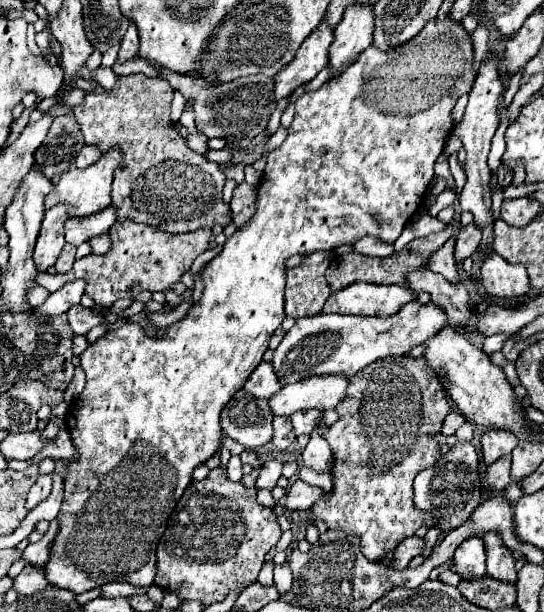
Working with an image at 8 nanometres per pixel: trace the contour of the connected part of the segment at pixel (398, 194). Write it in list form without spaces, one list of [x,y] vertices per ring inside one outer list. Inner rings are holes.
[[[446,16],[442,22],[432,20],[428,22],[420,34],[416,34],[410,42],[396,46],[390,52],[378,50],[374,44],[366,48],[356,62],[352,62],[342,76],[330,78],[326,84],[322,84],[314,92],[306,92],[296,100],[296,114],[294,122],[290,126],[290,134],[284,140],[284,144],[268,154],[268,162],[264,168],[262,184],[258,186],[258,210],[252,216],[252,220],[236,230],[232,238],[226,240],[222,252],[208,262],[208,266],[202,272],[204,280],[204,292],[200,298],[200,304],[196,308],[190,308],[190,312],[176,324],[166,328],[166,334],[162,338],[148,336],[138,324],[124,324],[116,330],[108,330],[102,338],[98,338],[94,344],[88,344],[88,348],[80,354],[80,366],[86,372],[86,386],[82,394],[76,398],[74,406],[68,408],[66,424],[72,436],[74,446],[78,448],[78,458],[74,462],[68,462],[70,474],[64,480],[64,502],[62,510],[58,514],[60,532],[52,546],[52,558],[46,564],[46,578],[50,584],[70,590],[74,594],[82,594],[88,590],[94,590],[106,582],[128,582],[132,586],[150,586],[156,576],[156,546],[160,540],[160,534],[166,530],[166,522],[170,512],[176,506],[176,500],[180,500],[182,492],[192,480],[192,470],[200,466],[206,458],[210,458],[220,448],[222,428],[220,428],[220,412],[228,404],[228,400],[240,390],[246,382],[246,378],[254,372],[254,368],[262,362],[262,354],[268,350],[268,340],[276,328],[280,328],[284,320],[284,284],[286,284],[286,260],[292,254],[310,254],[318,250],[334,250],[342,244],[354,244],[360,238],[372,234],[380,238],[382,242],[394,242],[406,222],[418,212],[420,202],[428,190],[428,184],[434,178],[434,162],[442,154],[448,136],[452,134],[454,120],[452,110],[454,104],[462,94],[470,92],[470,86],[474,84],[476,70],[474,70],[474,46],[470,32],[462,26],[462,22],[452,20]]]

